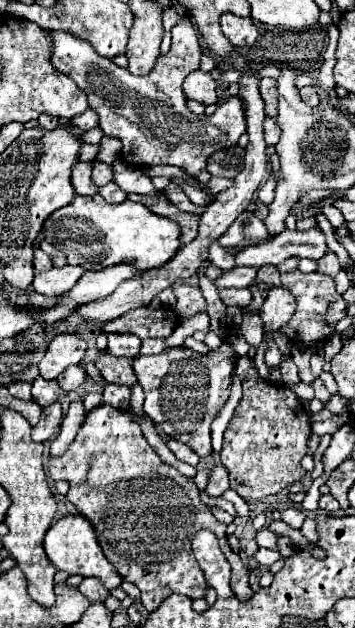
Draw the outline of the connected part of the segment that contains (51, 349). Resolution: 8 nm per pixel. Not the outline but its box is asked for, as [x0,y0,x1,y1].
[39,334,87,380]

